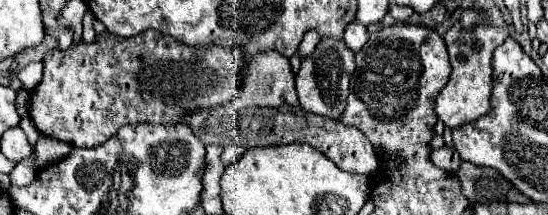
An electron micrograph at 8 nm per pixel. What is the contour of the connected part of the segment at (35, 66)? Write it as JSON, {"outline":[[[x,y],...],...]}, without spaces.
{"outline":[[[29,63],[25,69],[19,71],[17,77],[27,91],[33,91],[43,77],[43,63]]]}

